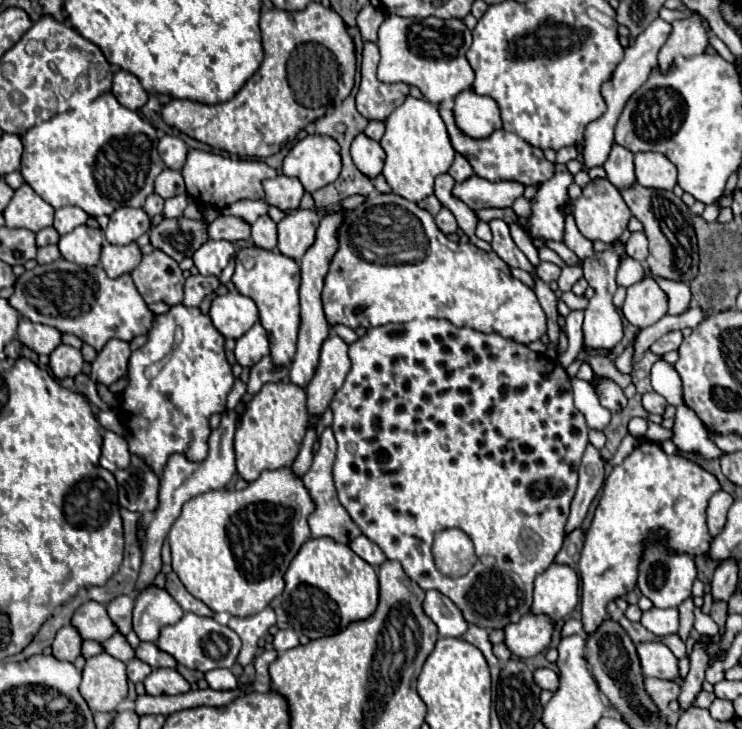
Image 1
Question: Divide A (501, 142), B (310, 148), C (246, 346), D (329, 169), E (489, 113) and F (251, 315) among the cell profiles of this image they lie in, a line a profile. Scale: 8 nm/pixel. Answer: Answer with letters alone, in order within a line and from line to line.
A
B D
C
E
F

